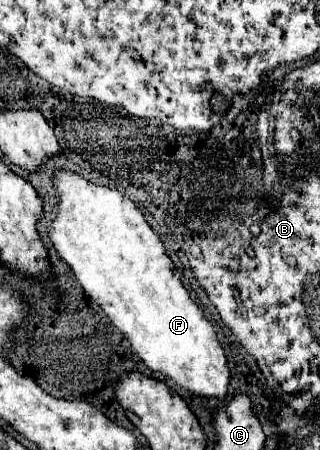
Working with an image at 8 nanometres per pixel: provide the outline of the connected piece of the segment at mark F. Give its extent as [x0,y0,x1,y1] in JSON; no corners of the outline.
[48,168,230,400]

